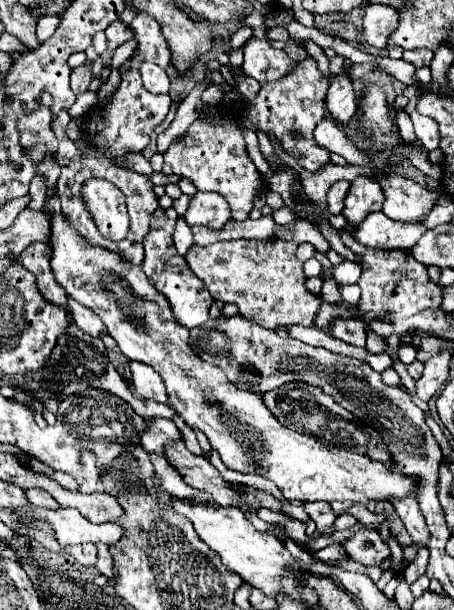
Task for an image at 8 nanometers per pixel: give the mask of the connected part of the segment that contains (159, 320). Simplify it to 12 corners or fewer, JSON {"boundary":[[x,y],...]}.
{"boundary":[[52,111],[20,147],[54,195],[50,267],[172,409],[288,501],[416,497],[416,477],[284,427],[190,349],[142,267],[64,217]]}

